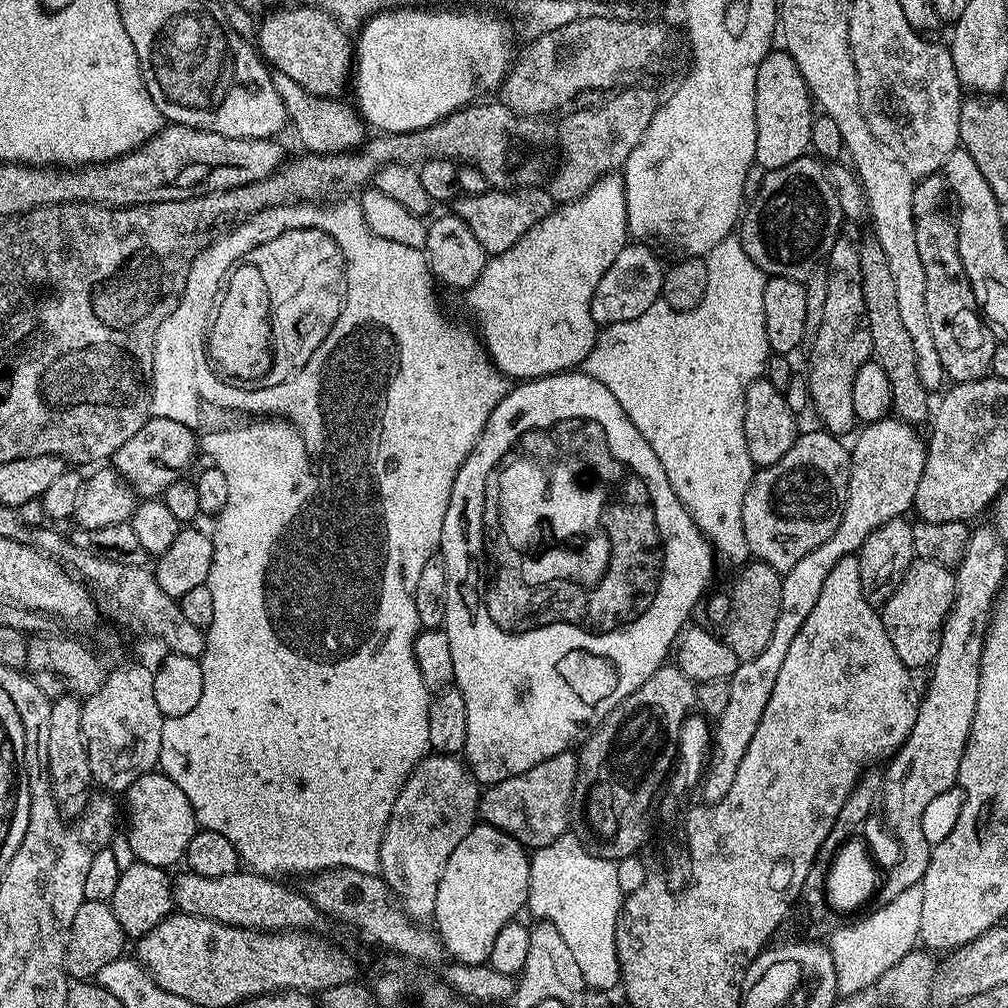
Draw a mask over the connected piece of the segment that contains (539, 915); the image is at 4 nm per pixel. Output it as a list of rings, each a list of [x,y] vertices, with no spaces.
[[[565,834],[550,842],[550,846],[542,846],[531,853],[526,908],[536,916],[535,919],[553,924],[558,930],[562,942],[570,946],[570,954],[574,954],[574,962],[578,962],[578,970],[582,970],[582,978],[589,989],[609,990],[620,984],[616,923],[620,917],[622,893],[618,886],[618,870],[613,861],[603,860],[581,841],[580,844],[572,834]]]

